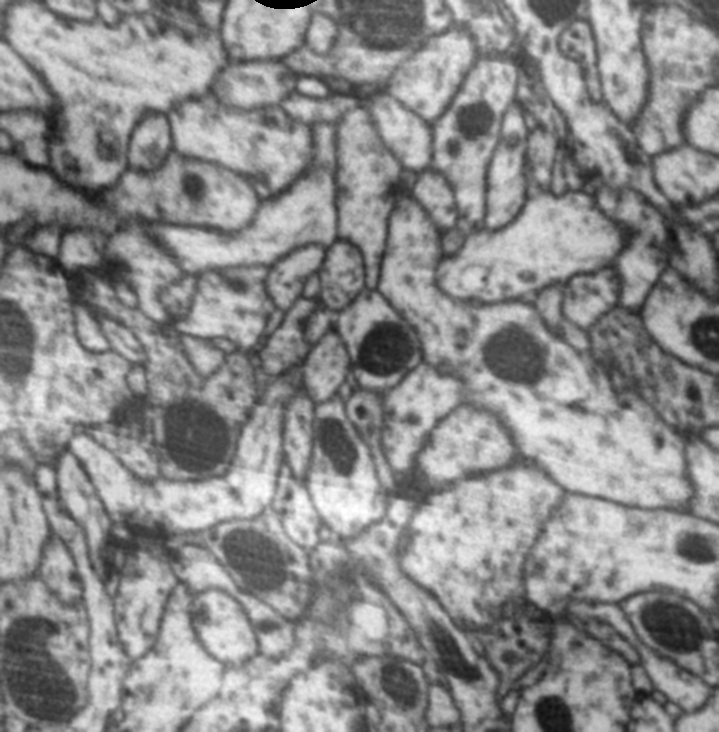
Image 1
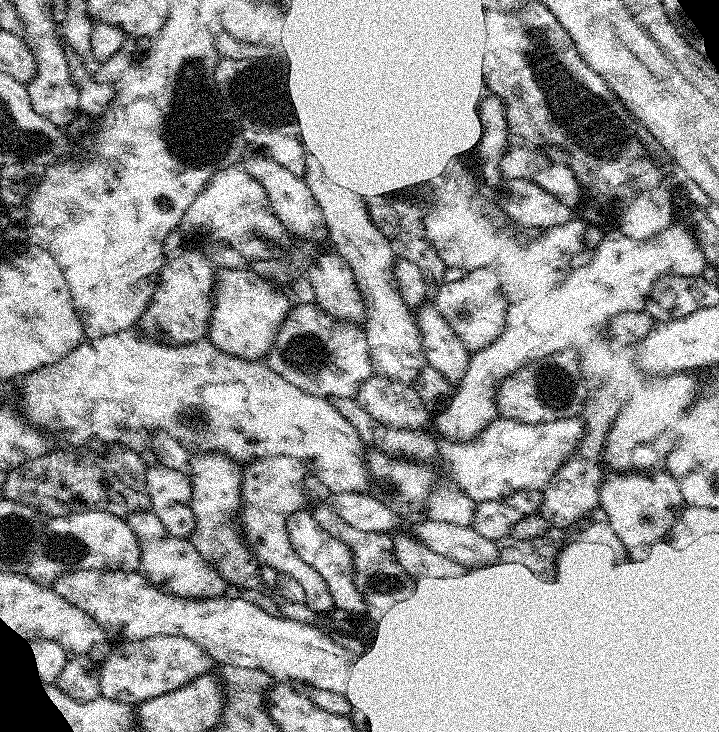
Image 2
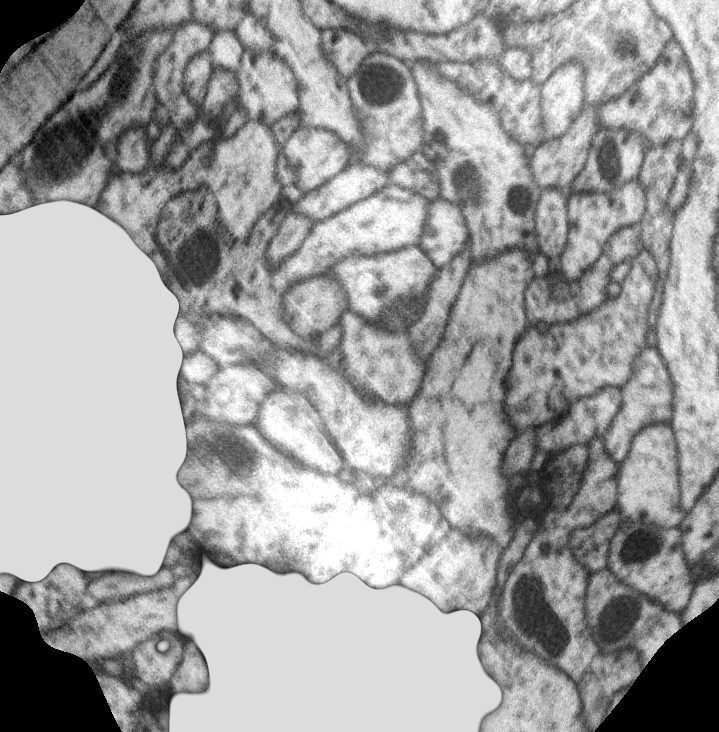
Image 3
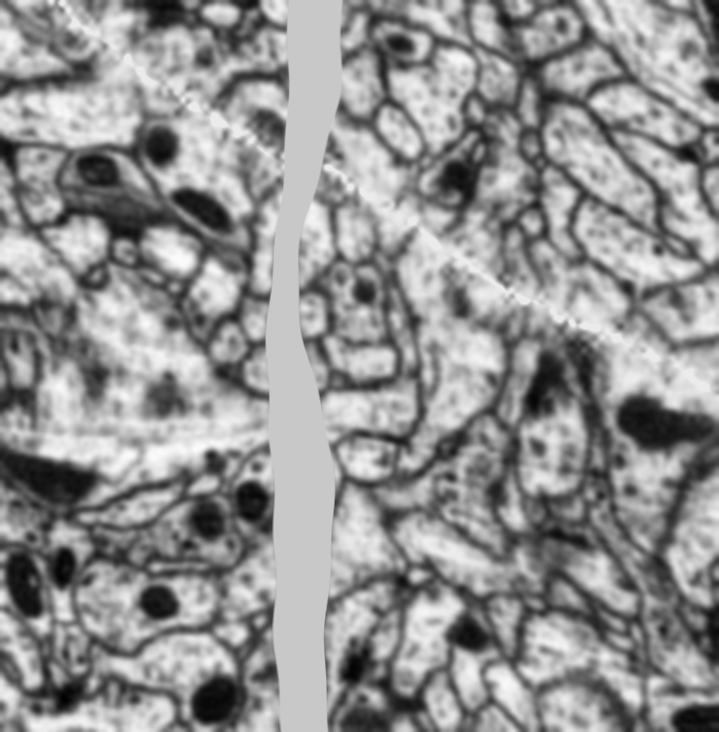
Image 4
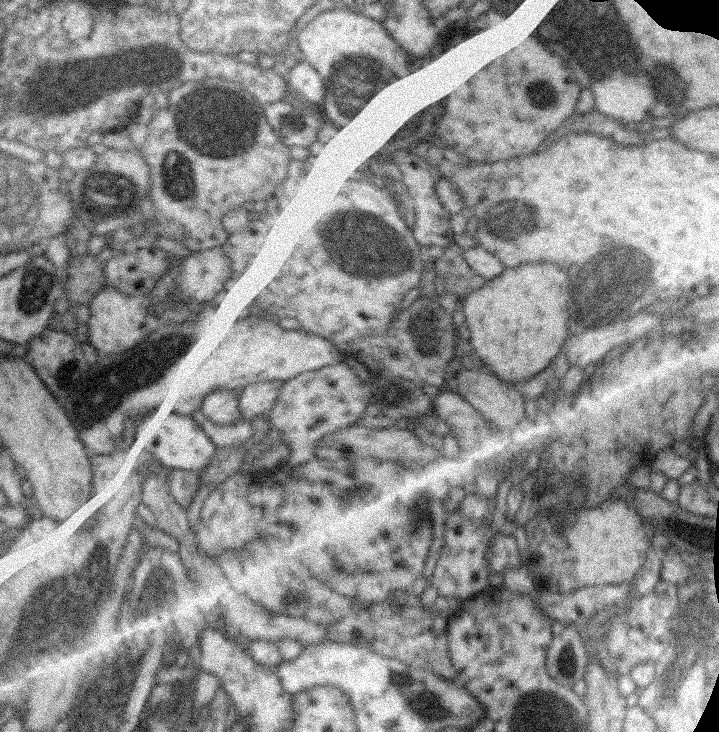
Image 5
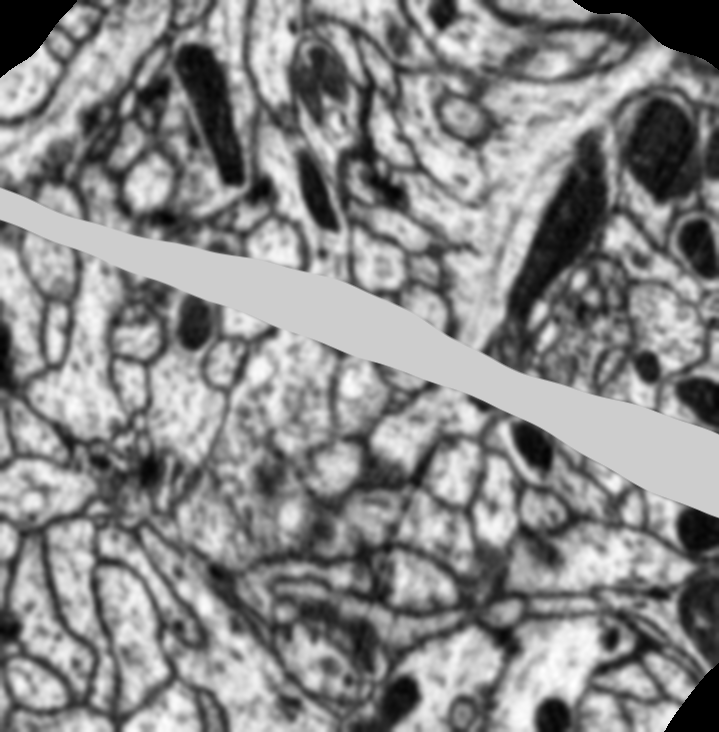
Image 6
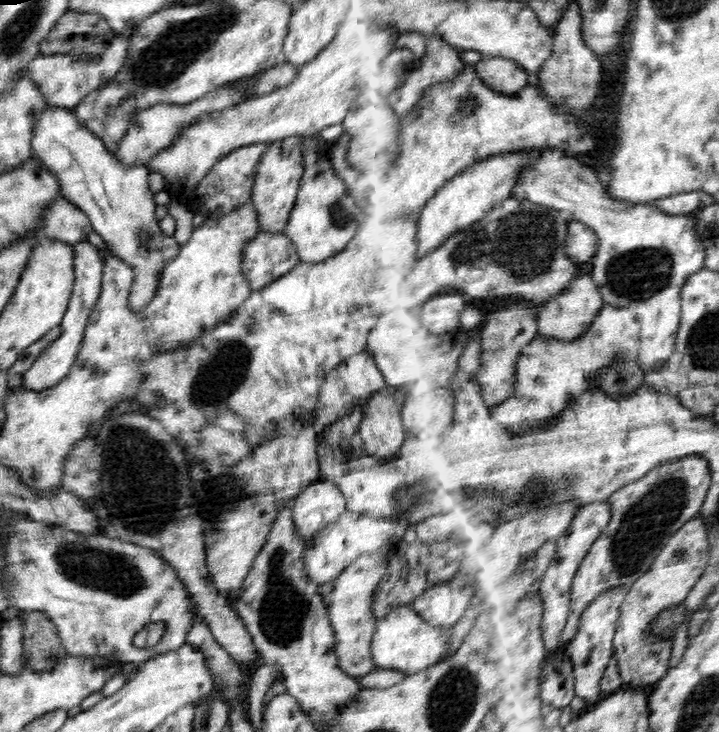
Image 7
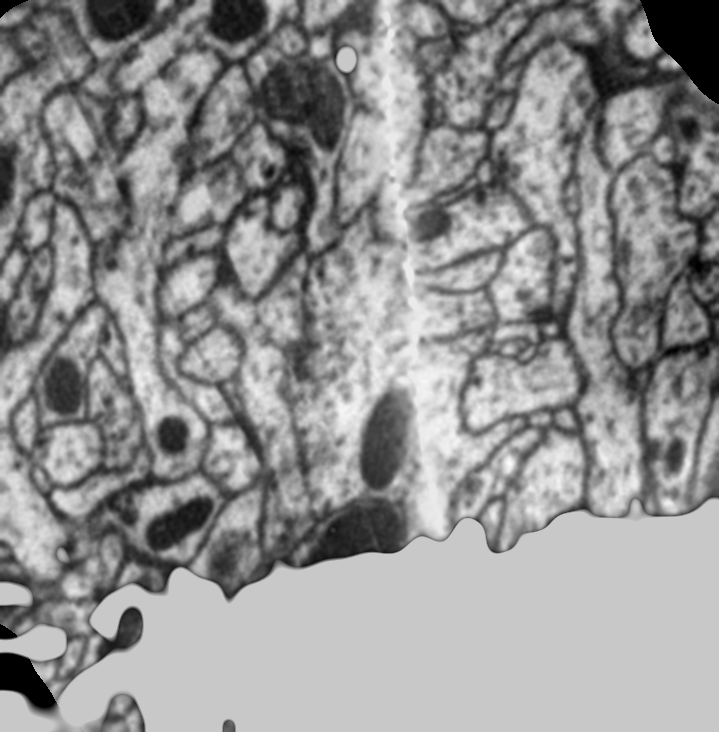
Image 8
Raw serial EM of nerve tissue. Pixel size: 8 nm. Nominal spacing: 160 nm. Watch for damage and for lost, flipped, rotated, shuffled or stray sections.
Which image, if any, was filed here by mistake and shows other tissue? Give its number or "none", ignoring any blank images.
5

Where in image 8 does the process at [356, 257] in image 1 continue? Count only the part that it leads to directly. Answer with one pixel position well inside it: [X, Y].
[436, 316]

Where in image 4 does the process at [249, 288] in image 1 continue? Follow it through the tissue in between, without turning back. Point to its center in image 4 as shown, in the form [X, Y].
[170, 247]

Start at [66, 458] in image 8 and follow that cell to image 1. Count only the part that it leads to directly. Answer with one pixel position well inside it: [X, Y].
[218, 619]

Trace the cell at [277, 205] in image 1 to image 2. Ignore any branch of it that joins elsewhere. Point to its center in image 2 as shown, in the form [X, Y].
[617, 279]

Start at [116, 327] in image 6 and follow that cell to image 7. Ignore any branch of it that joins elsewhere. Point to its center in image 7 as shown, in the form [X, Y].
[275, 184]

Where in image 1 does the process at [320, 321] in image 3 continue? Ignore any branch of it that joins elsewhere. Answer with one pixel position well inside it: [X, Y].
[325, 369]

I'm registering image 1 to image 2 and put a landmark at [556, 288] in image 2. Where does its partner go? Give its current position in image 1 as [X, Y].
[124, 250]

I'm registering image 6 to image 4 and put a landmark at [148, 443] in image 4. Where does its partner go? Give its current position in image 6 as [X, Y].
[509, 263]

